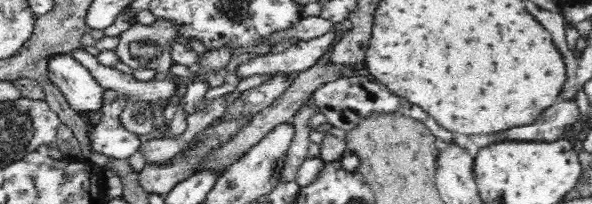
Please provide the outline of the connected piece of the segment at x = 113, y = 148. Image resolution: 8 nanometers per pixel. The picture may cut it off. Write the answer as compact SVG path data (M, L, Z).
M119 94L115 101L107 104L107 108L103 108L102 115L97 123L89 125L86 135L89 138L89 147L91 153L101 154L109 159L129 159L133 153L140 148L140 138L134 132L123 127L121 122L121 112L127 104L126 95Z

